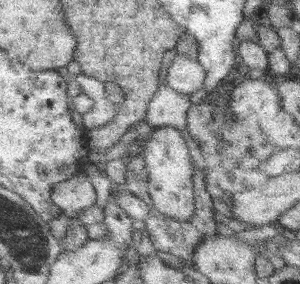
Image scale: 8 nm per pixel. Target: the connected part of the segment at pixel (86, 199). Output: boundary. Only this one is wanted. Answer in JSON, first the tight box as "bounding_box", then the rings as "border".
{"bounding_box":[53,169,98,220],"border":[[[82,169],[73,179],[54,185],[53,199],[61,210],[74,220],[82,211],[98,202],[98,194],[89,176]]]}

